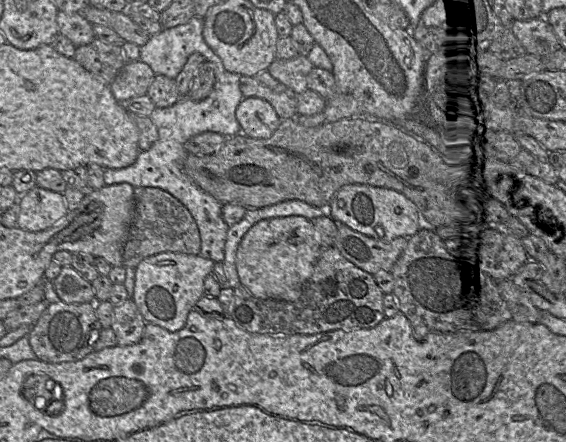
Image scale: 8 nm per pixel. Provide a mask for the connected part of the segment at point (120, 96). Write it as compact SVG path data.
M140 60L126 63L111 82L111 92L118 102L143 96L147 93L155 75L152 69Z

